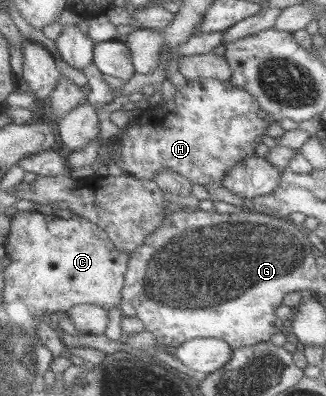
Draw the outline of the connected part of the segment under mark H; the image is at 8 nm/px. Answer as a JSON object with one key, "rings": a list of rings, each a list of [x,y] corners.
{"rings":[[[198,79],[197,81],[187,81],[187,84],[181,89],[175,89],[173,91],[173,99],[163,101],[152,109],[145,109],[143,112],[131,122],[131,126],[124,129],[126,133],[122,137],[122,148],[118,151],[119,154],[114,155],[114,163],[121,167],[123,173],[127,173],[129,176],[135,176],[137,179],[155,179],[156,175],[160,173],[162,169],[177,170],[177,173],[182,173],[185,177],[188,177],[193,183],[197,183],[202,186],[207,184],[217,184],[223,186],[222,181],[225,176],[235,167],[236,163],[243,161],[246,157],[255,155],[255,147],[263,141],[263,135],[267,131],[267,126],[275,122],[273,116],[267,114],[262,107],[256,101],[255,96],[251,95],[246,89],[235,87],[232,82],[225,83],[217,79]]]}

